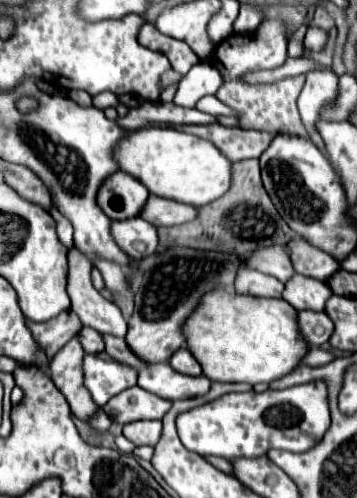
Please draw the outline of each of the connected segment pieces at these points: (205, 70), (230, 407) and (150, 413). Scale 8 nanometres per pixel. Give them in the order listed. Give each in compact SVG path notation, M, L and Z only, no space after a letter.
M202 61L196 67L192 67L186 77L182 77L174 103L180 107L194 107L202 97L216 95L222 83L224 79L220 71L212 63Z
M322 379L282 391L226 393L176 417L178 437L186 449L198 455L220 455L228 461L234 457L262 457L270 449L304 453L324 437L328 427L328 385Z
M136 385L112 397L104 405L104 411L106 415L110 415L112 421L126 425L140 419L162 419L170 407L172 407L170 401L160 399L158 395L148 393Z

